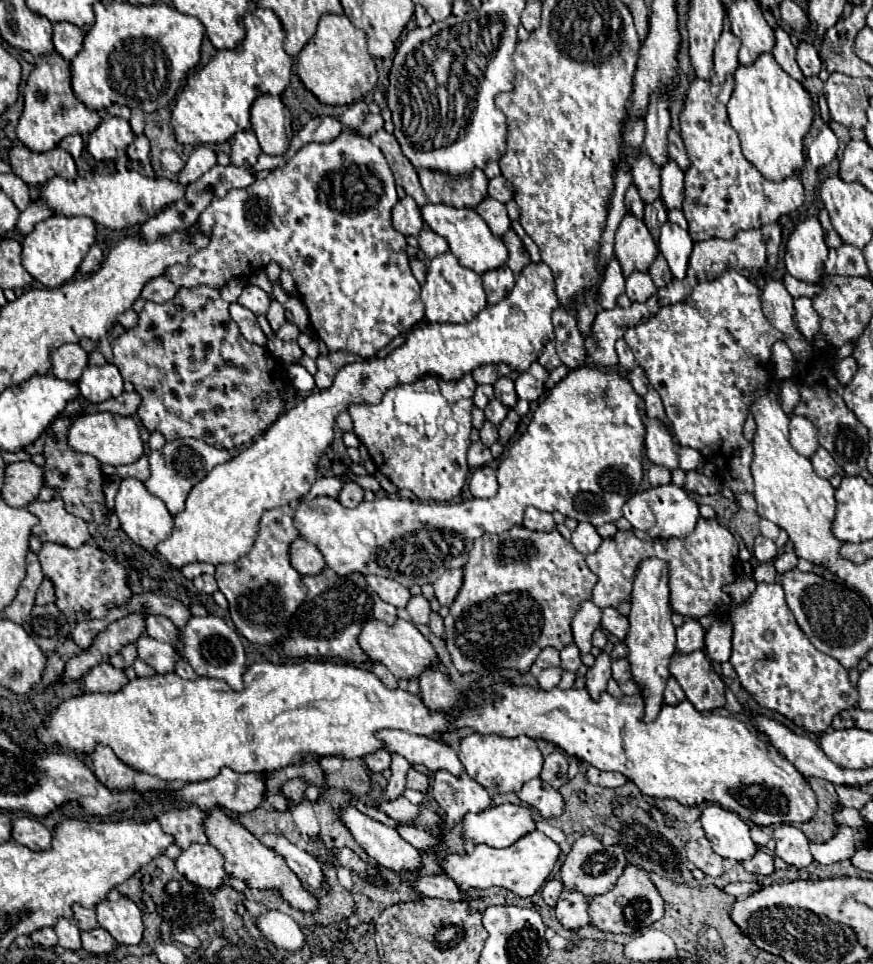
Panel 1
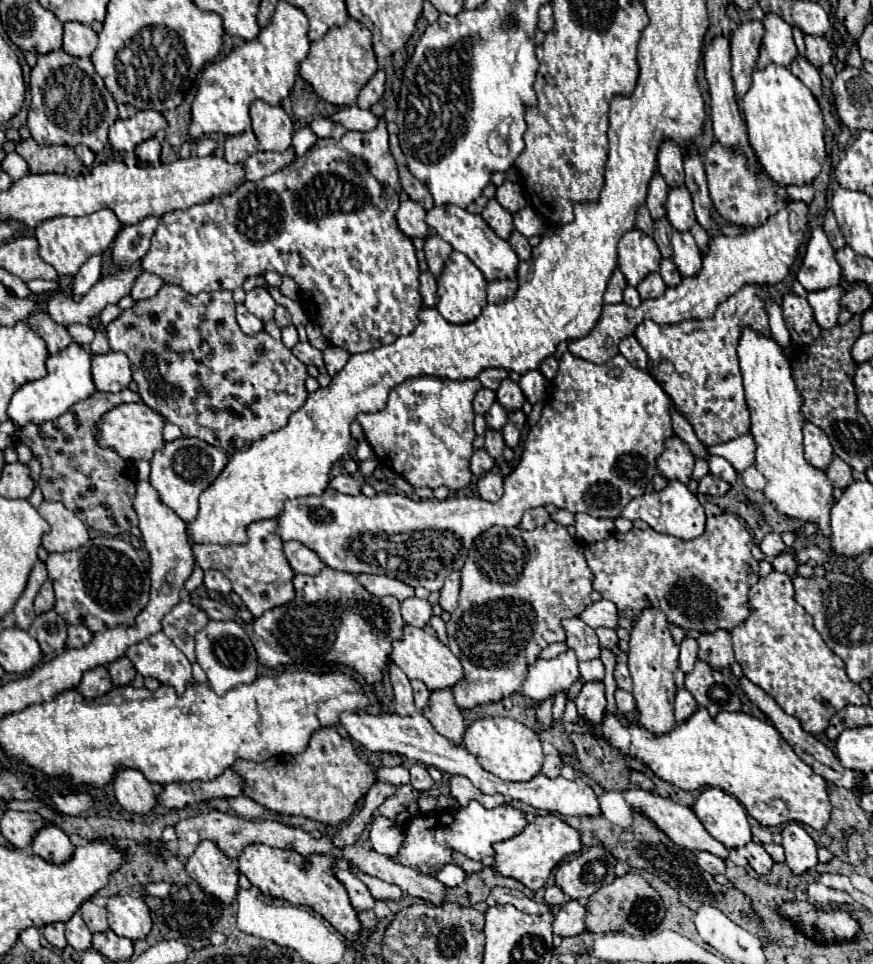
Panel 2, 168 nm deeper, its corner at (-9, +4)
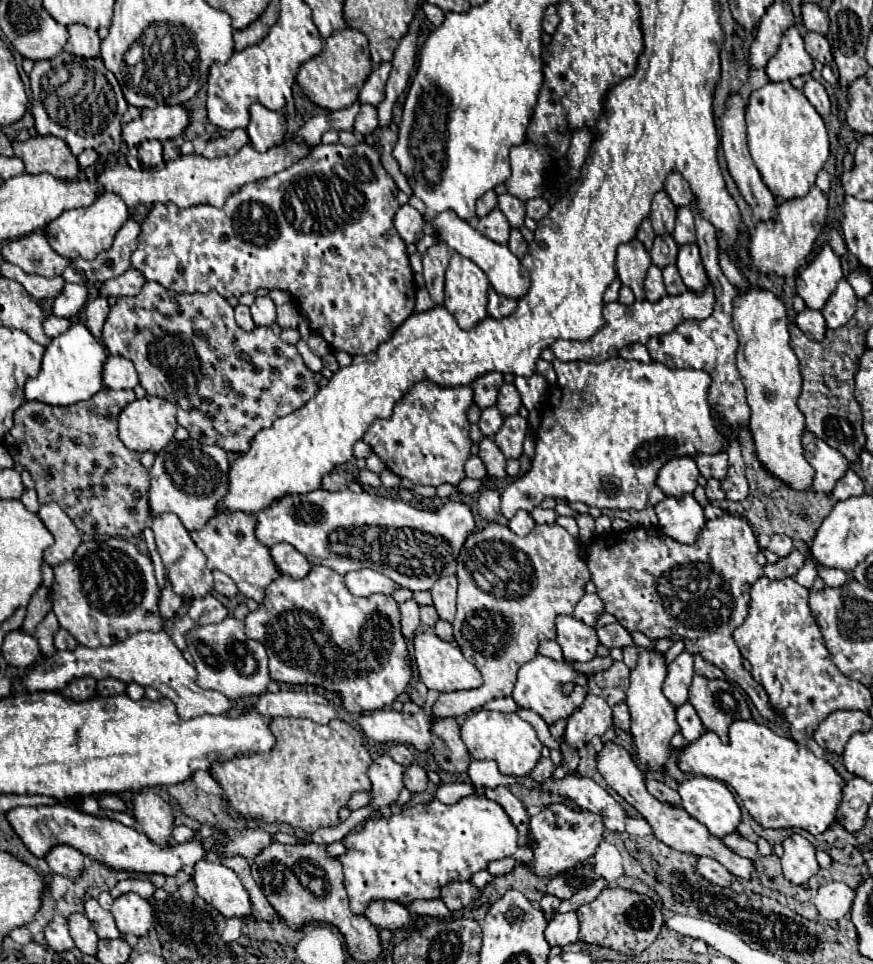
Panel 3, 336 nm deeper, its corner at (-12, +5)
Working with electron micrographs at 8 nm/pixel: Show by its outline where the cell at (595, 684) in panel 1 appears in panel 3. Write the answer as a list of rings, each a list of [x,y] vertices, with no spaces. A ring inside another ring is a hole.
[[[588,693],[584,703],[568,719],[564,739],[578,749],[584,743],[592,741],[592,737],[604,735],[612,727],[612,723],[612,707],[602,697]]]

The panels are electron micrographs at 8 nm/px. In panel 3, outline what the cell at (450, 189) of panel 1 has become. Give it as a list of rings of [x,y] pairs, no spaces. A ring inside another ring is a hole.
[[[488,191],[488,193],[484,193],[478,201],[476,201],[476,215],[478,217],[484,217],[486,213],[490,213],[494,207],[496,207],[496,193],[494,191]]]

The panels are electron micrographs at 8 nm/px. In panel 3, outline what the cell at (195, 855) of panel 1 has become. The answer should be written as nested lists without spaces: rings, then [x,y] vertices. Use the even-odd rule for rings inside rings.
[[[200,859],[192,875],[198,895],[224,917],[250,917],[252,905],[238,875],[216,859]]]

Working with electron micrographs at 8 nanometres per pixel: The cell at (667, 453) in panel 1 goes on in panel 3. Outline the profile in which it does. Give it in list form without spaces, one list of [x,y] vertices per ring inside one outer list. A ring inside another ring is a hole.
[[[676,457],[676,459],[670,459],[658,473],[658,487],[666,493],[666,495],[674,495],[674,497],[680,497],[682,493],[692,493],[698,483],[700,471],[694,463],[692,457]]]

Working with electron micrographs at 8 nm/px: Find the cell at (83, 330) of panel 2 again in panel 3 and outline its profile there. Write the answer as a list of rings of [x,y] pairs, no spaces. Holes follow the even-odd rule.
[[[52,315],[52,317],[46,317],[46,319],[44,319],[44,331],[46,331],[48,337],[58,337],[58,335],[62,335],[66,329],[70,329],[70,327],[72,327],[72,321],[66,319],[66,317],[56,317],[56,315]]]

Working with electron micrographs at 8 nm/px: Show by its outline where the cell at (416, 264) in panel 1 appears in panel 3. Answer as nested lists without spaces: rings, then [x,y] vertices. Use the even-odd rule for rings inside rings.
[[[418,287],[418,293],[416,293],[416,313],[420,313],[420,311],[426,311],[426,309],[432,309],[436,303],[432,301],[432,297],[430,297],[430,293],[428,293],[428,289],[426,287]]]

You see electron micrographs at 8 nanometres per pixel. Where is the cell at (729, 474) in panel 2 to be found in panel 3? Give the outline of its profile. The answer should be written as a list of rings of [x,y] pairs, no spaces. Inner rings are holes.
[[[730,467],[726,479],[722,481],[722,489],[726,491],[726,499],[730,499],[730,501],[742,501],[748,495],[748,481],[746,481],[744,475],[736,473],[734,467]]]

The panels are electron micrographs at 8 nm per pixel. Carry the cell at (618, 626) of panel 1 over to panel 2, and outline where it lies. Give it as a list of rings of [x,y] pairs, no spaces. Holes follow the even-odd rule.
[[[599,600],[599,602],[591,602],[581,614],[579,618],[589,624],[591,628],[599,628],[599,626],[605,626],[605,628],[617,628],[617,608],[611,600]]]

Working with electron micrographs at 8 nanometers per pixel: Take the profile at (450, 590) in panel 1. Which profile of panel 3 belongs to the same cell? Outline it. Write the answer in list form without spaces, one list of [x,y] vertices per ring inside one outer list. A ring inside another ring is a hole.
[[[454,575],[442,577],[442,581],[438,581],[438,585],[430,589],[440,619],[446,619],[450,623],[454,621],[454,613],[456,613],[456,591],[458,591],[458,581]]]

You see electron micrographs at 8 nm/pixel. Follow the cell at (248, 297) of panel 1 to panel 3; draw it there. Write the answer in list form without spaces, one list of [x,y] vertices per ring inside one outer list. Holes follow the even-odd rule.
[[[256,297],[250,309],[256,325],[272,325],[276,321],[276,305],[270,297]]]

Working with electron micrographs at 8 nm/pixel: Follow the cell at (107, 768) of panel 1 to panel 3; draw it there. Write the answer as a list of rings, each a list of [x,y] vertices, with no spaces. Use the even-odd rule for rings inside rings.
[[[140,791],[132,797],[134,819],[142,825],[142,831],[154,843],[168,843],[172,833],[172,809],[170,805],[152,791]]]

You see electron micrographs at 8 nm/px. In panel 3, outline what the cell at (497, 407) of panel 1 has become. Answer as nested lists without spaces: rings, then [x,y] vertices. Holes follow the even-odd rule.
[[[496,407],[484,409],[482,417],[478,421],[478,425],[480,425],[480,429],[482,429],[482,433],[486,437],[494,437],[498,433],[498,429],[502,427],[502,423],[504,423],[504,417],[502,417],[502,413]]]

